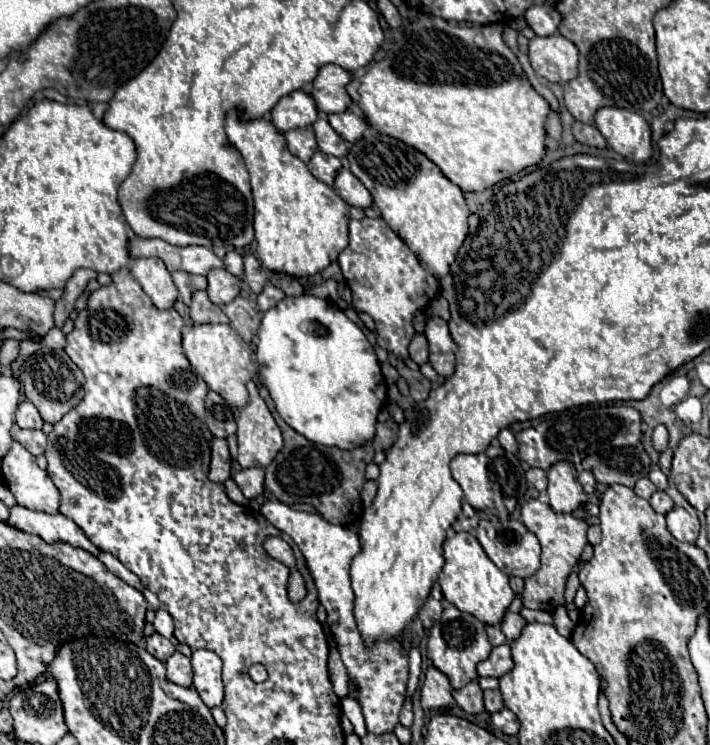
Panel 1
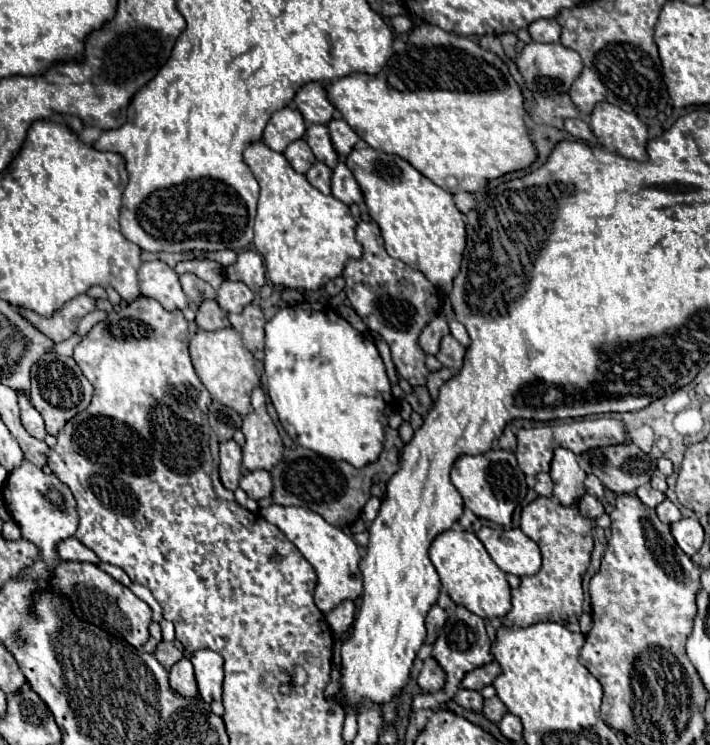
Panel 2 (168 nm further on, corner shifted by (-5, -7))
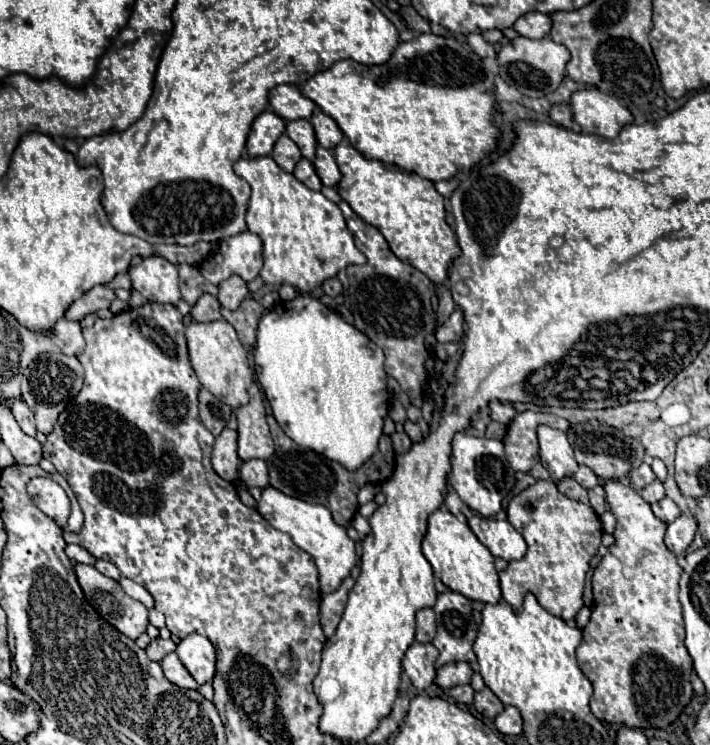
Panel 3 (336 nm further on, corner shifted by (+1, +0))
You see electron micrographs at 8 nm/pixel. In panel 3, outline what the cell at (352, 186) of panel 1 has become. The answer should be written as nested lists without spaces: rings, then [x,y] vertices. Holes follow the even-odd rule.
[[[319,146],[319,148],[317,148],[317,160],[315,160],[313,164],[315,164],[315,170],[317,170],[317,174],[319,174],[319,178],[321,178],[321,182],[323,182],[325,186],[335,188],[335,186],[341,182],[343,174],[341,174],[341,170],[337,168],[331,150]]]

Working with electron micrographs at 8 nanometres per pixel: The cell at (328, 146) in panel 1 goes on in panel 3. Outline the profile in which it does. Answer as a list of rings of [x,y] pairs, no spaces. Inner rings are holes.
[[[291,120],[285,124],[287,136],[301,148],[301,154],[307,160],[315,160],[315,148],[317,148],[317,138],[313,124],[309,120]]]

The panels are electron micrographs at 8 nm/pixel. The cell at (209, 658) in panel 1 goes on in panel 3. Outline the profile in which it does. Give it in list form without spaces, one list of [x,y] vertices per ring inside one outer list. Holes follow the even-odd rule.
[[[189,634],[177,646],[177,656],[197,684],[211,682],[215,676],[215,648],[201,634]]]

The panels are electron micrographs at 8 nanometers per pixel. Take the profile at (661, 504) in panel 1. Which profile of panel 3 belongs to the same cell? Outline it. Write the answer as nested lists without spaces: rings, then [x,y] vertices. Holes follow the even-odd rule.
[[[663,498],[663,500],[659,500],[659,502],[655,502],[653,506],[653,514],[657,516],[657,518],[661,518],[663,522],[673,522],[679,514],[681,514],[681,510],[677,508],[677,504],[671,500],[671,498]]]

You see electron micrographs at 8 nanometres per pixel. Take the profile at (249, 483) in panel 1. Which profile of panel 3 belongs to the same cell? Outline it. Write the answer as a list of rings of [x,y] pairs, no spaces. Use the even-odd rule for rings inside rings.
[[[247,460],[241,464],[239,468],[239,480],[245,482],[249,488],[257,486],[257,488],[267,488],[269,480],[267,480],[267,466],[263,460]]]

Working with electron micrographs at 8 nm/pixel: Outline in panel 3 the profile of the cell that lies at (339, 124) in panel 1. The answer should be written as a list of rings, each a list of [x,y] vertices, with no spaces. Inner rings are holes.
[[[315,110],[313,118],[311,118],[311,124],[315,128],[315,136],[317,136],[317,142],[319,146],[327,148],[327,150],[333,150],[341,140],[343,140],[343,132],[341,128],[337,126],[337,122],[327,116],[325,112],[321,110]]]

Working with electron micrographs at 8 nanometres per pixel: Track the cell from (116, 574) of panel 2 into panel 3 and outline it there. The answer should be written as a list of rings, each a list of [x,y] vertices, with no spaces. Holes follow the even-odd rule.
[[[97,560],[95,568],[97,568],[101,574],[105,574],[105,576],[109,576],[109,578],[113,578],[113,580],[119,580],[119,578],[121,578],[117,566],[111,564],[111,562],[107,562],[107,560]]]

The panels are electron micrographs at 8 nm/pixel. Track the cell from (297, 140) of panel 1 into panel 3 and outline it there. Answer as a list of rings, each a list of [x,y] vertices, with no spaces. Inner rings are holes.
[[[283,134],[283,136],[277,140],[277,144],[275,144],[273,152],[271,152],[271,158],[273,158],[285,172],[293,172],[295,164],[297,164],[303,156],[301,156],[299,146],[297,146],[287,134]]]

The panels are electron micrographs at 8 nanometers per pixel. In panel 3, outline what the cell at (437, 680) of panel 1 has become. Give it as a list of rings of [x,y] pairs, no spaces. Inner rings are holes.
[[[413,642],[403,658],[403,668],[417,690],[425,690],[435,682],[435,660],[439,652],[433,644]]]

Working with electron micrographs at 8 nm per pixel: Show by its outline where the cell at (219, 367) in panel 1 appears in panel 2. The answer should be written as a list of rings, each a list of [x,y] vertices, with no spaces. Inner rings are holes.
[[[225,327],[219,331],[197,331],[189,343],[193,367],[201,379],[201,383],[207,387],[211,397],[231,409],[235,409],[239,415],[251,413],[251,389],[259,385],[259,373],[255,367],[255,357],[249,349],[245,349],[241,335],[233,327]]]

